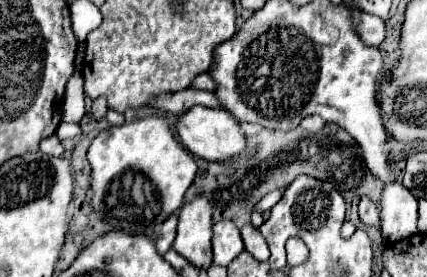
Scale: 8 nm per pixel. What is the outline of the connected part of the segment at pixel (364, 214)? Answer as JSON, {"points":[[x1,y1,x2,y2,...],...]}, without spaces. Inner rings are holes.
{"points":[[361,197,361,201,359,201,359,219,363,225,379,223,379,207,369,197]]}

